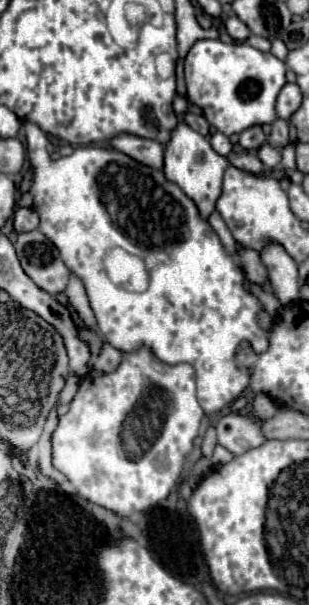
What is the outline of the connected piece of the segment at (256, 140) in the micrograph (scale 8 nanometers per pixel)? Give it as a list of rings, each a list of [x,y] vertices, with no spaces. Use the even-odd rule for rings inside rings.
[[[254,125],[254,127],[248,127],[246,131],[240,133],[240,147],[244,149],[258,149],[260,145],[264,145],[266,137],[262,133],[262,127],[260,125]]]

